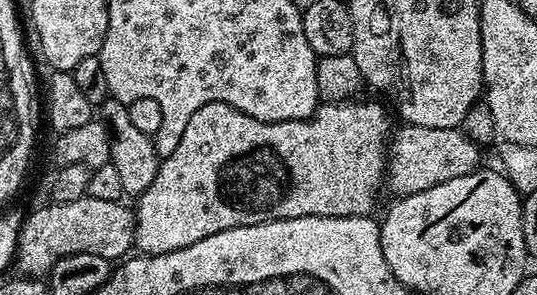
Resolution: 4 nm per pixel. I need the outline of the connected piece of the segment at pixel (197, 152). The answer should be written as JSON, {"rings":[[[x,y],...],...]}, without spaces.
{"rings":[[[358,102],[322,103],[311,119],[280,121],[279,123],[256,121],[227,103],[209,103],[204,105],[204,109],[196,109],[196,113],[192,113],[192,121],[184,125],[184,137],[180,137],[180,145],[176,145],[176,150],[159,162],[156,181],[148,185],[144,194],[137,196],[138,207],[136,206],[134,211],[134,247],[144,255],[159,255],[160,253],[172,253],[176,249],[184,249],[188,245],[196,245],[196,241],[204,237],[212,237],[212,233],[224,233],[224,229],[233,227],[267,223],[277,219],[308,217],[309,215],[316,217],[370,215],[373,207],[378,203],[378,186],[381,188],[384,183],[384,156],[388,151],[392,126],[390,127],[390,119],[386,116],[385,106],[382,108],[378,103]]]}

